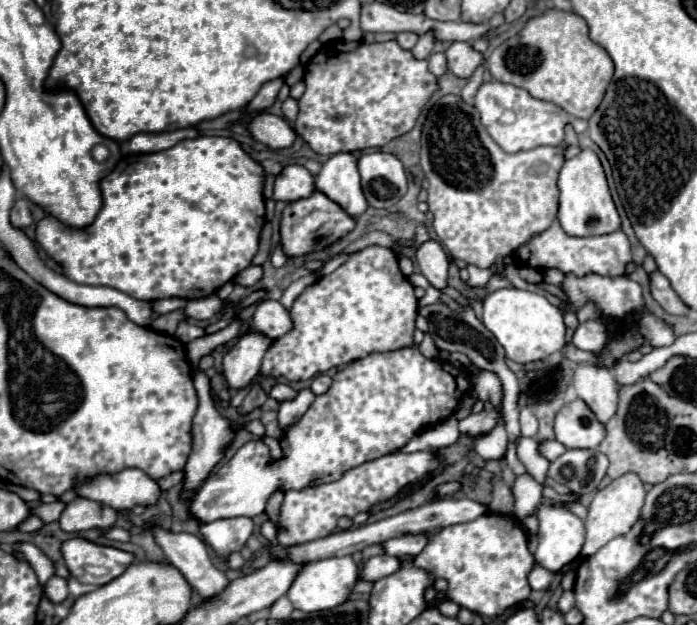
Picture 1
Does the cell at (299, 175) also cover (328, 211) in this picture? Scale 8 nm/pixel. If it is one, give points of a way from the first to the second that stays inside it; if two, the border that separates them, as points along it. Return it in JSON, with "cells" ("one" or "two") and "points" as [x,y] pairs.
{"cells":"two","points":[[288,203],[296,202],[297,200],[302,200],[303,198],[309,198],[309,196],[311,196],[311,194],[313,194],[313,192],[316,189]]}

